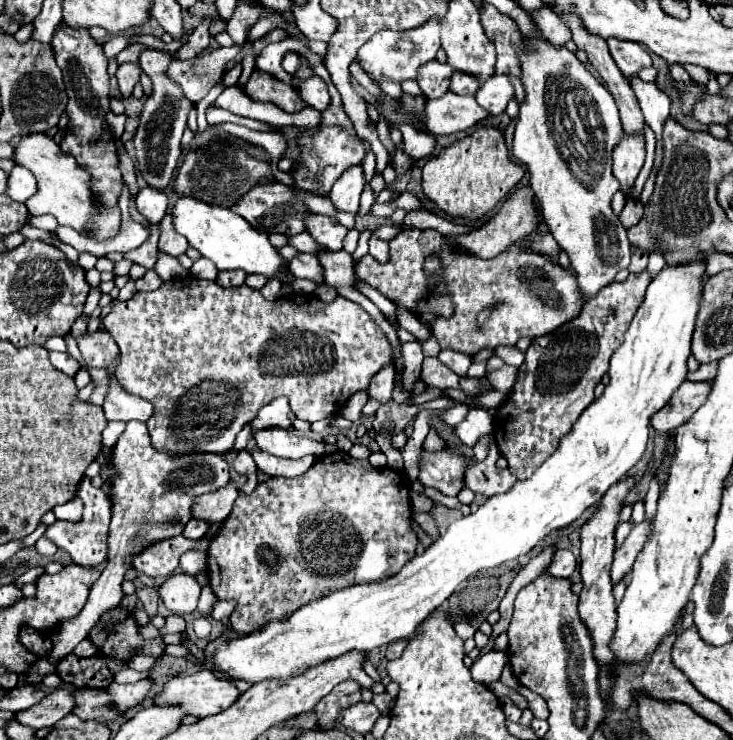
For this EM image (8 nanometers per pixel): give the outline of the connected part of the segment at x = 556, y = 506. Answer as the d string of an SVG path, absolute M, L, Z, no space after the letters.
M693 260L683 266L665 266L653 278L647 288L643 306L637 310L625 334L625 342L611 356L611 382L607 384L605 394L579 416L573 430L561 440L561 446L555 450L555 454L529 480L517 480L513 490L489 498L483 506L477 508L477 512L453 522L443 536L439 536L421 556L409 560L395 576L381 582L349 586L345 590L333 592L325 598L309 602L307 606L301 606L291 616L271 620L247 636L221 644L213 654L213 672L221 672L229 680L245 680L249 684L263 680L285 680L301 676L305 670L351 650L369 652L383 644L407 638L435 608L439 608L455 592L461 580L477 574L479 570L495 568L507 560L529 554L531 548L535 548L547 534L575 522L641 460L649 438L649 418L669 402L671 394L685 380L687 358L691 354L691 336L705 282L705 260Z

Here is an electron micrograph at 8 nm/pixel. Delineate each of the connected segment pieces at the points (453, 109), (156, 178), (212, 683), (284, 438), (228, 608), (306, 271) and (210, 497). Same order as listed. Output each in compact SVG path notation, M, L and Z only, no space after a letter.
M453 92L443 94L439 100L429 100L425 106L425 126L435 136L469 130L489 116L473 96L457 96Z
M143 50L139 54L139 64L141 68L151 76L153 80L153 94L147 98L143 112L141 112L141 124L139 130L135 134L135 150L137 150L137 162L139 162L139 170L143 174L143 178L147 180L149 186L169 186L173 172L177 168L179 162L179 154L181 154L181 136L183 130L187 126L187 114L193 108L193 104L181 94L181 90L177 90L177 86L173 86L173 82L169 82L169 78L165 78L165 70L171 62L171 56L165 52L157 52L157 50Z
M181 644L180 646L186 649L190 661L198 663L199 672L193 674L193 676L177 676L177 678L165 682L163 690L153 696L155 704L177 704L177 706L183 708L185 714L197 716L197 718L213 716L213 714L219 714L221 710L229 708L233 704L233 698L237 698L237 694L241 694L241 692L233 684L229 684L229 682L219 680L217 676L213 676L211 670L207 670L204 665L200 664L186 645Z
M263 430L261 434L257 434L255 442L259 450L291 460L303 458L305 454L329 454L333 450L339 450L335 444L323 446L321 442L289 434L289 430Z
M227 600L227 602L217 602L215 604L215 608L213 608L213 618L215 620L223 620L223 618L227 618L227 616L231 616L231 612L235 610L235 604L237 602L231 602L231 600Z
M299 252L299 254L289 262L289 270L291 270L297 278L307 278L307 280L323 282L323 278L321 278L321 264L317 262L315 254Z
M229 482L225 490L215 490L213 494L203 494L197 498L197 506L193 506L193 518L205 518L211 524L225 520L233 508L237 498L237 488Z

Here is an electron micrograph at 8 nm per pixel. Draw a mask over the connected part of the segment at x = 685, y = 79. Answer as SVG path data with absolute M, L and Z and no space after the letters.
M678 64L669 65L669 72L676 82L684 84L684 86L691 87L693 84L697 84L691 80L686 70Z

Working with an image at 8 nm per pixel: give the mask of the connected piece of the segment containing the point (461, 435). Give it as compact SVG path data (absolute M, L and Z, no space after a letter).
M471 410L467 418L454 426L455 433L463 444L473 448L481 436L493 432L493 418L485 410Z

